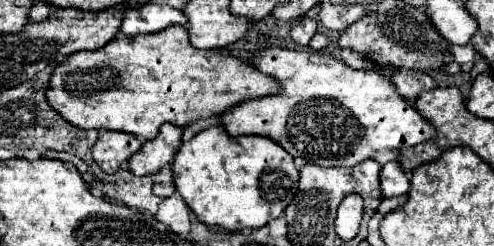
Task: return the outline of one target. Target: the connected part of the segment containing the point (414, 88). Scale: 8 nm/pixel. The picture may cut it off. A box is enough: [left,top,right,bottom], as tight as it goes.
[392,70,438,100]

